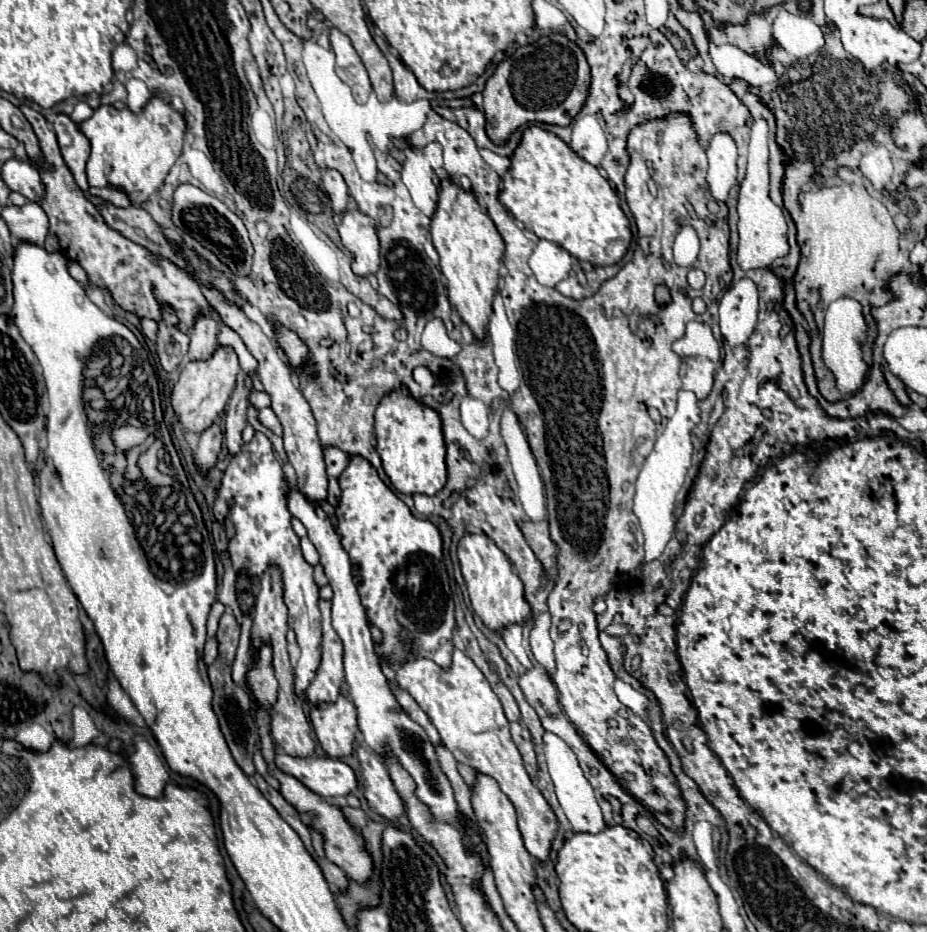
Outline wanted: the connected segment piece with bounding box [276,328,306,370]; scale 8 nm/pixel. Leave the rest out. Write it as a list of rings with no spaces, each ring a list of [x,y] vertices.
[[[278,328],[276,338],[288,358],[290,368],[292,370],[298,368],[298,364],[302,364],[302,360],[306,358],[306,344],[302,344],[302,340],[298,340],[298,336],[294,336],[294,332],[286,332],[286,328]]]

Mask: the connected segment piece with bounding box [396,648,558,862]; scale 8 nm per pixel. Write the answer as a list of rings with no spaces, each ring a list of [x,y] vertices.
[[[454,648],[450,668],[440,668],[426,658],[410,658],[396,666],[396,680],[430,716],[444,746],[454,754],[454,758],[498,782],[500,790],[508,796],[518,812],[518,826],[524,836],[526,850],[536,860],[544,862],[556,836],[558,820],[542,792],[532,784],[528,772],[524,770],[520,752],[510,738],[510,726],[502,704],[472,658],[458,648]]]

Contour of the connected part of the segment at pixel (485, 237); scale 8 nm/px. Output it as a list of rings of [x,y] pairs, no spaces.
[[[442,180],[438,208],[432,218],[432,242],[440,256],[440,268],[446,278],[448,300],[460,320],[468,324],[476,340],[484,340],[488,332],[488,318],[492,314],[494,294],[498,290],[500,260],[504,256],[504,242],[494,222],[482,212],[472,192],[464,192],[450,180]]]

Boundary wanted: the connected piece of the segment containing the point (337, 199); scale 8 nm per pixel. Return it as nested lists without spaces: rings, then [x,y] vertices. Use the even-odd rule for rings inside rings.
[[[324,170],[322,174],[322,182],[324,182],[324,190],[332,200],[332,210],[336,214],[344,214],[348,208],[348,186],[342,178],[340,172],[336,170]]]

